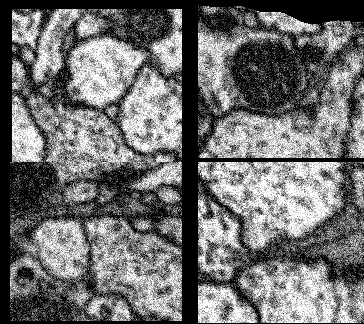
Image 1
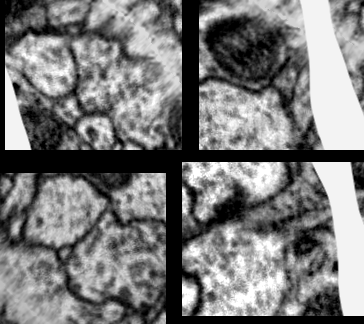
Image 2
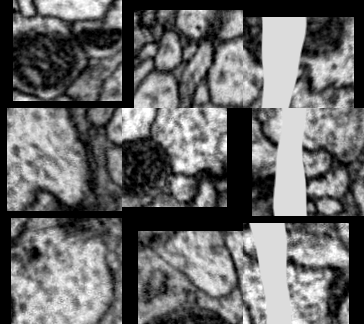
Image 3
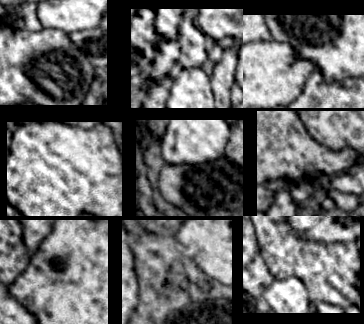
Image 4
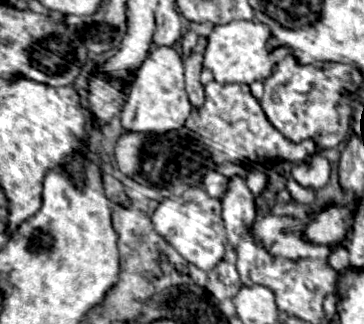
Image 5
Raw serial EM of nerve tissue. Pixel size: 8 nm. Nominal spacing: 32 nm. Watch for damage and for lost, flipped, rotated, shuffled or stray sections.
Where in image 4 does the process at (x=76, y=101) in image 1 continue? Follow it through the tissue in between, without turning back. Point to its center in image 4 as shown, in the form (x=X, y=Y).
(x=262, y=74)

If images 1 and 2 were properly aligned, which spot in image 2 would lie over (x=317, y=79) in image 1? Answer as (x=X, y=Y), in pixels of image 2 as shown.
(x=299, y=57)

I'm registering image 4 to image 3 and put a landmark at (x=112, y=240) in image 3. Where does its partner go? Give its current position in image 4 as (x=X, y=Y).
(x=134, y=247)

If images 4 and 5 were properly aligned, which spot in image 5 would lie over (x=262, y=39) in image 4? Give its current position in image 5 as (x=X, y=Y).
(x=245, y=17)

